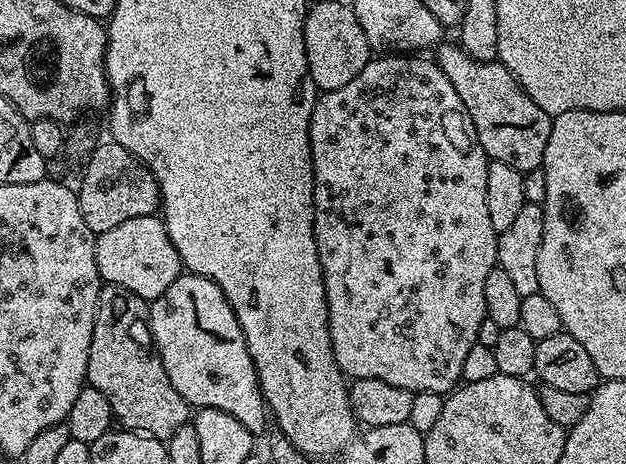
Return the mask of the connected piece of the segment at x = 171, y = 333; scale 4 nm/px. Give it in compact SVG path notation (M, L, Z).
M193 272L181 274L177 280L170 282L170 286L166 286L157 300L151 301L148 327L152 330L152 342L166 370L166 378L170 378L170 386L174 386L174 390L178 390L178 394L182 394L184 401L193 409L222 410L238 418L238 422L242 422L242 426L254 434L260 434L270 424L270 412L260 393L260 379L256 376L256 367L250 358L242 326L238 326L238 318L230 302L226 302L226 294L222 294L213 280Z

